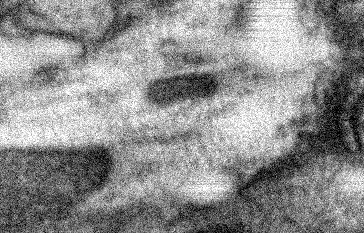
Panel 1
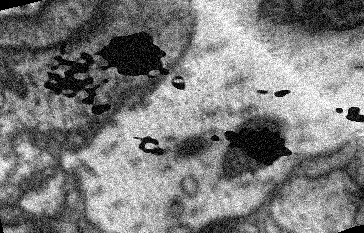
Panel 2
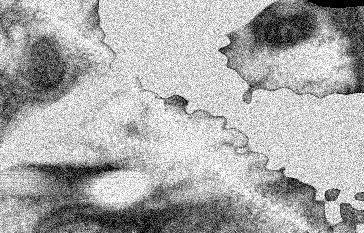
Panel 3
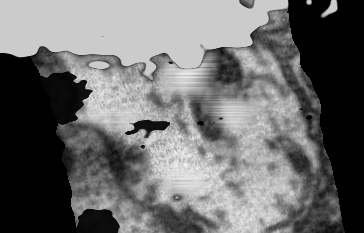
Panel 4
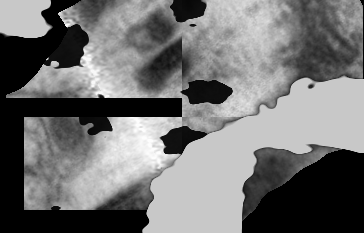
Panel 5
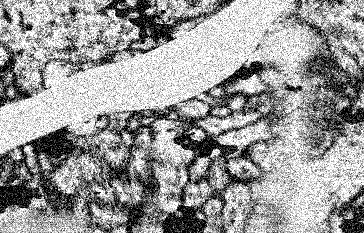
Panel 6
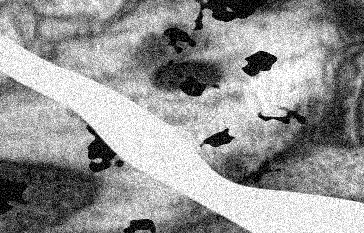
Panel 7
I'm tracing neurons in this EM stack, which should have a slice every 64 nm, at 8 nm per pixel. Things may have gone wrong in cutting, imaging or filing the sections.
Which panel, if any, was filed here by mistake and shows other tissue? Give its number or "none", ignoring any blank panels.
6

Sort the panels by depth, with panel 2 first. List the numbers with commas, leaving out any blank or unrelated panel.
2, 4, 7, 1, 5, 3

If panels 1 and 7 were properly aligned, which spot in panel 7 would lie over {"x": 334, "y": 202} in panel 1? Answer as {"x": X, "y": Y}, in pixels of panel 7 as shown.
{"x": 345, "y": 179}

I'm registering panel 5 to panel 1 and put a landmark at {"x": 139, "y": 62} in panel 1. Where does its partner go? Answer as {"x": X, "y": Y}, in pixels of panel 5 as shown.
{"x": 115, "y": 65}

